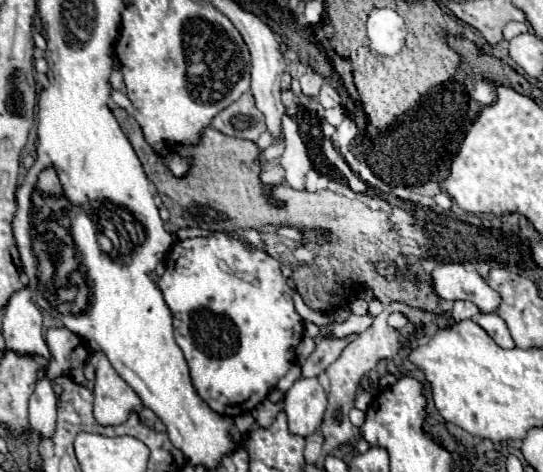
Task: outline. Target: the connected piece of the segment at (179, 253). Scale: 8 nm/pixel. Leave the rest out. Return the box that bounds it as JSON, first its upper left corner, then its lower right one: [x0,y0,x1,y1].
[157,233,303,417]

